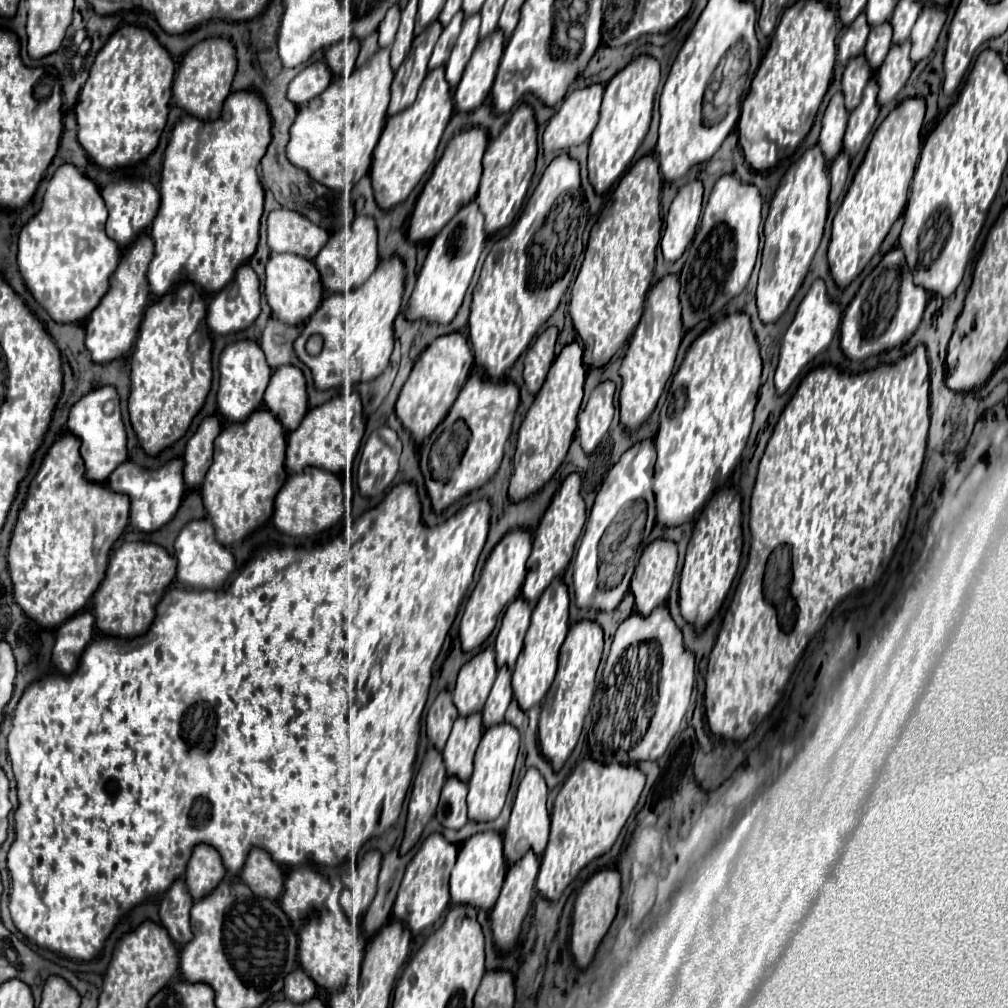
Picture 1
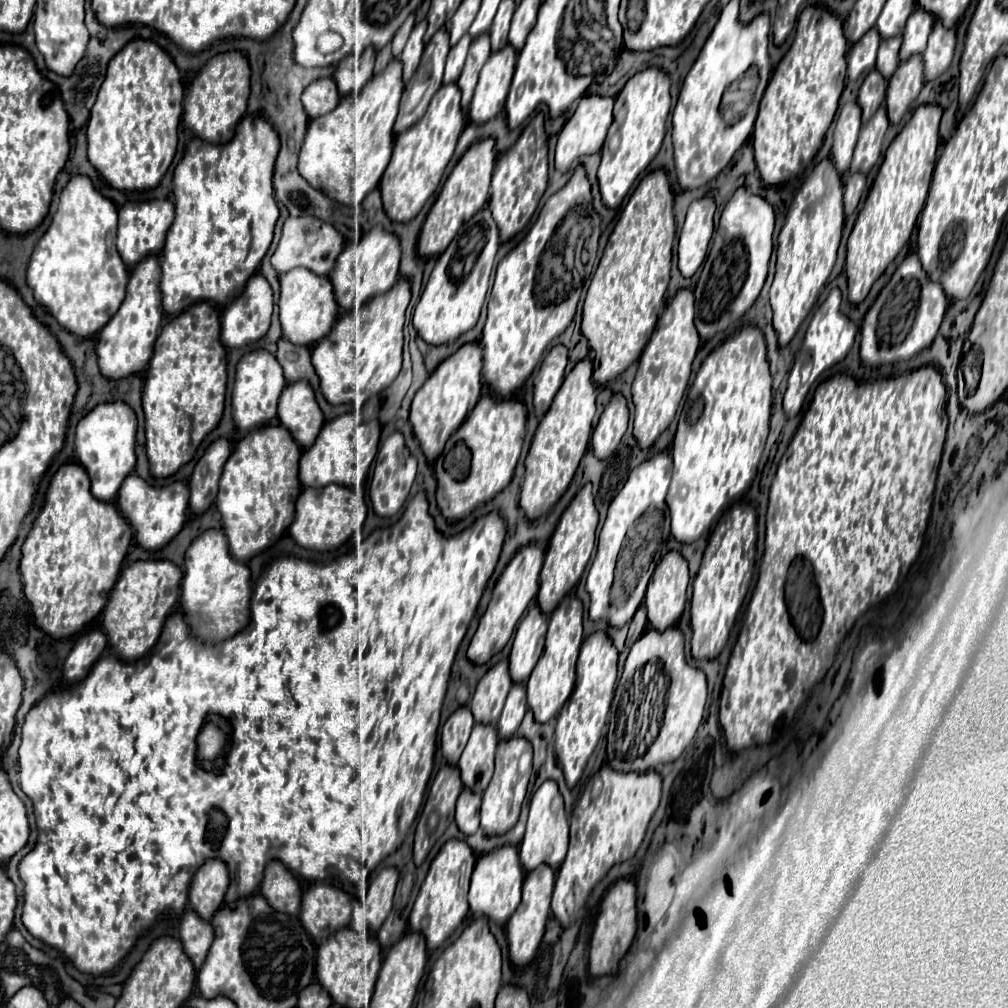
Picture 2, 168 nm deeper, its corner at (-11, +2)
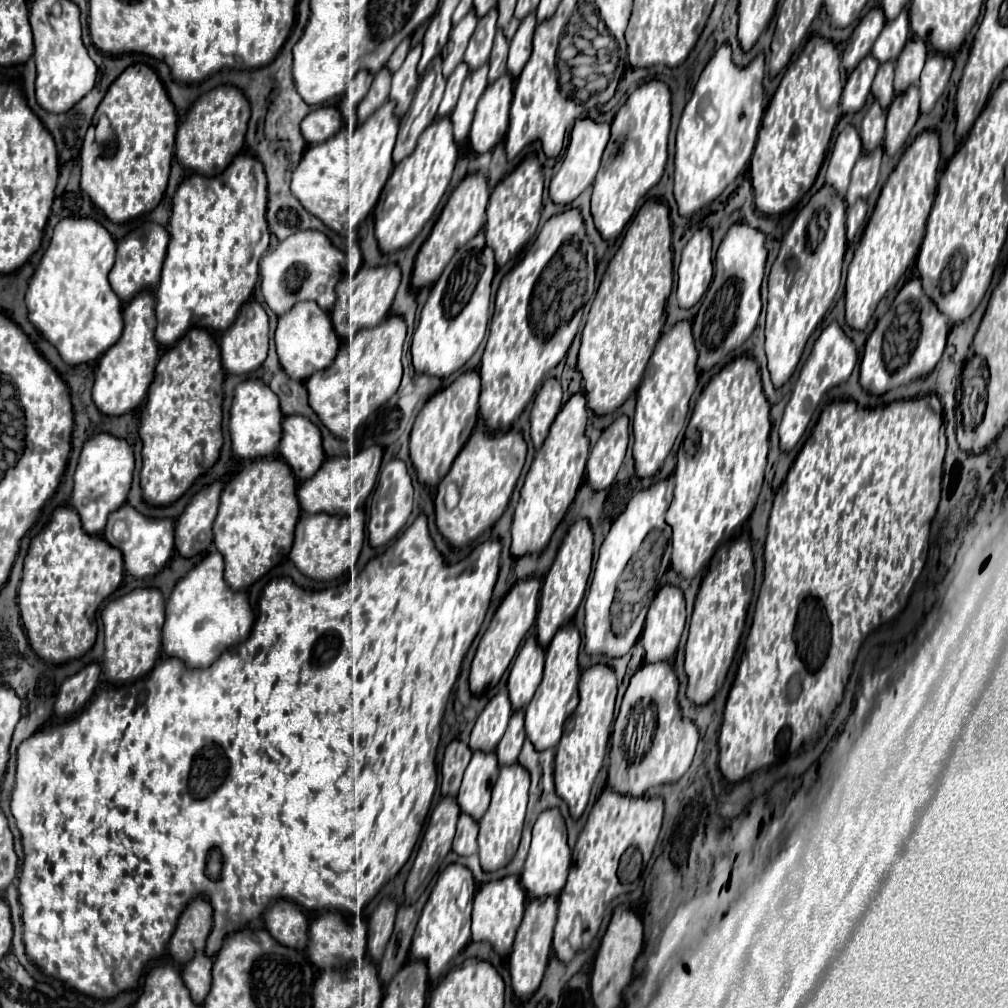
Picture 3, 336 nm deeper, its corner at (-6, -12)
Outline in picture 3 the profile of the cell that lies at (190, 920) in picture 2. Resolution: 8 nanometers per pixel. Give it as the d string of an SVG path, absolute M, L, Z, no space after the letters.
M196 954L192 958L192 962L188 962L182 968L182 980L186 982L192 1000L202 1006L202 1002L206 1000L206 994L210 992L212 986L212 958L208 958L206 954Z

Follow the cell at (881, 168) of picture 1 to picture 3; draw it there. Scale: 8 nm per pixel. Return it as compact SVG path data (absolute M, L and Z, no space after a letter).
M922 132L904 152L898 166L890 174L882 188L874 214L864 230L864 236L856 248L854 260L846 280L846 322L856 330L864 330L890 288L896 286L900 276L916 260L920 250L926 220L936 198L940 170L940 142L936 132Z

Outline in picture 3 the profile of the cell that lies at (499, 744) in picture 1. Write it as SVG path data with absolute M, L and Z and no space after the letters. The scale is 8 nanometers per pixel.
M520 764L514 766L502 766L498 782L492 790L492 802L484 818L480 820L480 834L478 834L478 846L480 846L480 864L486 872L496 872L498 868L504 868L516 854L522 828L524 828L524 816L526 816L526 804L528 804L528 788L530 788L530 774Z

